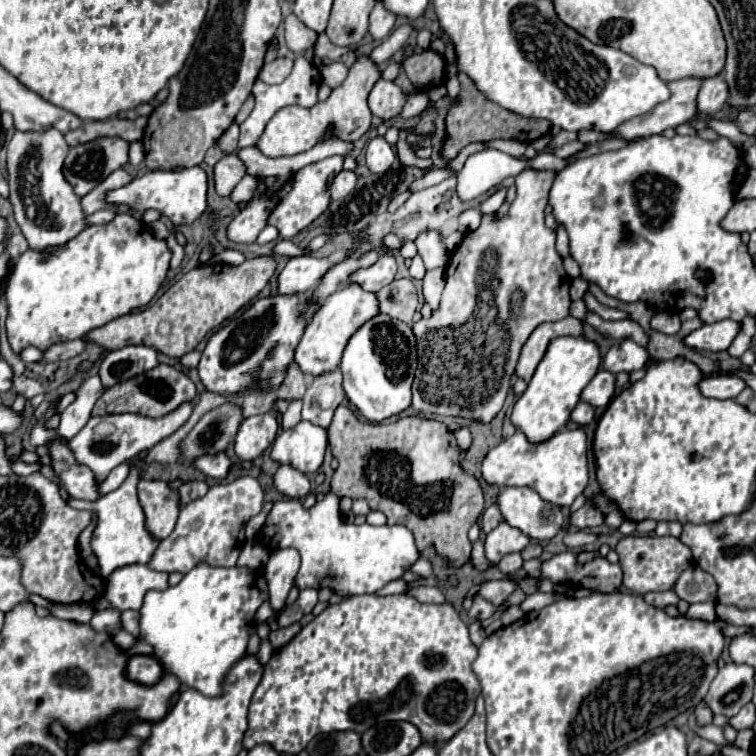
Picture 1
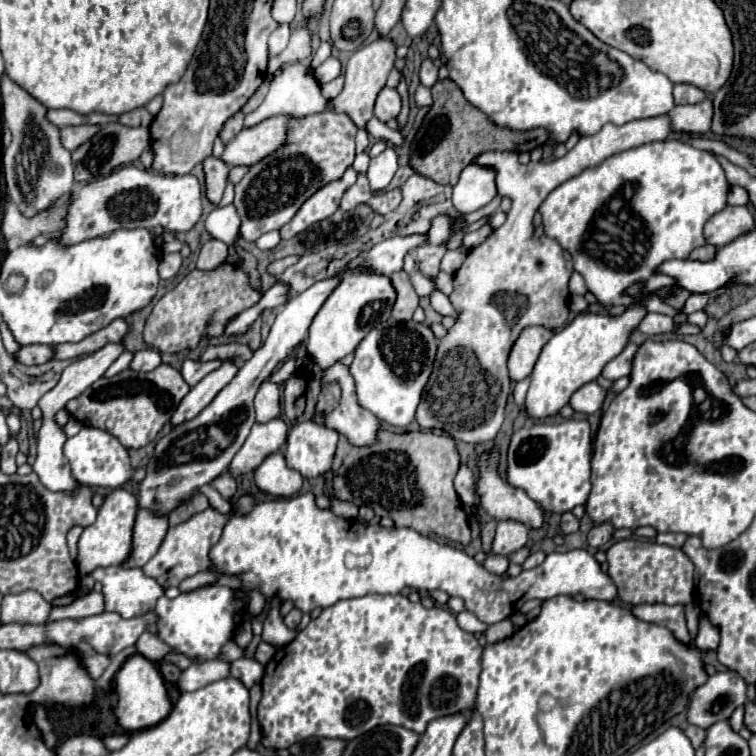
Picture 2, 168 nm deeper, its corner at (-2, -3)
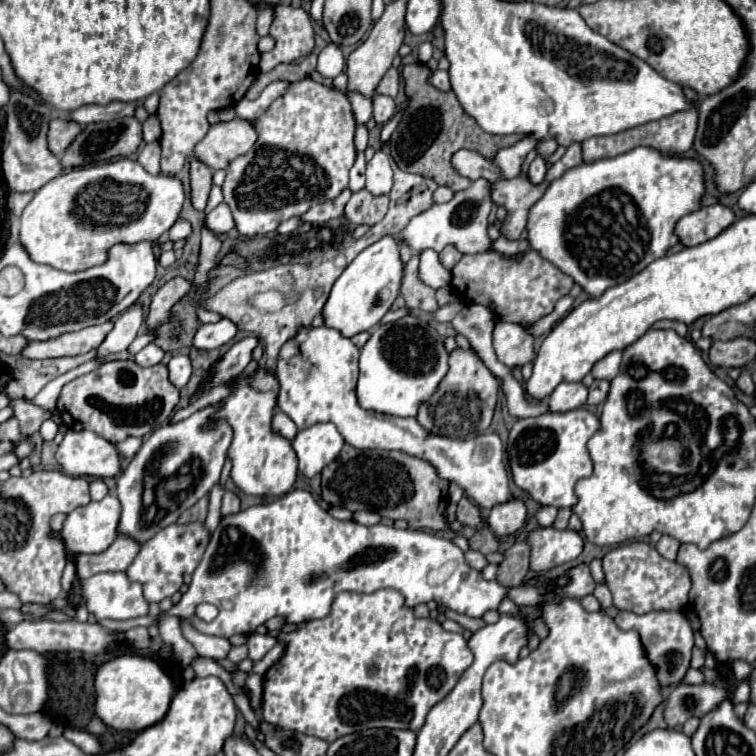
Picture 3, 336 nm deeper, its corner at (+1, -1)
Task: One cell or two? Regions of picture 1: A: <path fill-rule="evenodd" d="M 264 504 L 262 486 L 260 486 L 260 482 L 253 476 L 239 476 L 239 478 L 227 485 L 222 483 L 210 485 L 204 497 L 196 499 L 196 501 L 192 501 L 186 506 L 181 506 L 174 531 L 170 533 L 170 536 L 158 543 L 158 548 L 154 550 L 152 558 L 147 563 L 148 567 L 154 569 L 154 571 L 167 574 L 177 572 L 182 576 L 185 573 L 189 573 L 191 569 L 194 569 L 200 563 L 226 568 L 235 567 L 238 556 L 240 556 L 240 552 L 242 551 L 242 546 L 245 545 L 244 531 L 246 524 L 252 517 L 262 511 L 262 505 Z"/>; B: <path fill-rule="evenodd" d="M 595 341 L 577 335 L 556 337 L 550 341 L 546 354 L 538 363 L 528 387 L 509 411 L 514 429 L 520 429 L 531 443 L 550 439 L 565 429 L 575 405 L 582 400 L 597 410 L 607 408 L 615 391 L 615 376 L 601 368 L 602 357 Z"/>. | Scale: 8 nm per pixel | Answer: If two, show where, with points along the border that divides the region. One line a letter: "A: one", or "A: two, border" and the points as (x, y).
A: one
B: two, border (600, 367), (579, 393), (580, 399)

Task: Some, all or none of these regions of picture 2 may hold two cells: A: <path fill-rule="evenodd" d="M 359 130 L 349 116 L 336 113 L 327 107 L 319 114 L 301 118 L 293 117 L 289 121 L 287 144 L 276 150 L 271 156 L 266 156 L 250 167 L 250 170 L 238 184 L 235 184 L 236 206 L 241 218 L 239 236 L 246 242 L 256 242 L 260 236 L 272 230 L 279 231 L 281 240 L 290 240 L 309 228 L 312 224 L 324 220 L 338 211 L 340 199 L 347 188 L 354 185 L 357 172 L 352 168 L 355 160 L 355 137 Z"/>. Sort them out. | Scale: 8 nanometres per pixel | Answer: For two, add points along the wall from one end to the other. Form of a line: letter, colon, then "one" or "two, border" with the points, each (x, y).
A: two, border (351, 165), (339, 177), (328, 181), (314, 191), (279, 230)

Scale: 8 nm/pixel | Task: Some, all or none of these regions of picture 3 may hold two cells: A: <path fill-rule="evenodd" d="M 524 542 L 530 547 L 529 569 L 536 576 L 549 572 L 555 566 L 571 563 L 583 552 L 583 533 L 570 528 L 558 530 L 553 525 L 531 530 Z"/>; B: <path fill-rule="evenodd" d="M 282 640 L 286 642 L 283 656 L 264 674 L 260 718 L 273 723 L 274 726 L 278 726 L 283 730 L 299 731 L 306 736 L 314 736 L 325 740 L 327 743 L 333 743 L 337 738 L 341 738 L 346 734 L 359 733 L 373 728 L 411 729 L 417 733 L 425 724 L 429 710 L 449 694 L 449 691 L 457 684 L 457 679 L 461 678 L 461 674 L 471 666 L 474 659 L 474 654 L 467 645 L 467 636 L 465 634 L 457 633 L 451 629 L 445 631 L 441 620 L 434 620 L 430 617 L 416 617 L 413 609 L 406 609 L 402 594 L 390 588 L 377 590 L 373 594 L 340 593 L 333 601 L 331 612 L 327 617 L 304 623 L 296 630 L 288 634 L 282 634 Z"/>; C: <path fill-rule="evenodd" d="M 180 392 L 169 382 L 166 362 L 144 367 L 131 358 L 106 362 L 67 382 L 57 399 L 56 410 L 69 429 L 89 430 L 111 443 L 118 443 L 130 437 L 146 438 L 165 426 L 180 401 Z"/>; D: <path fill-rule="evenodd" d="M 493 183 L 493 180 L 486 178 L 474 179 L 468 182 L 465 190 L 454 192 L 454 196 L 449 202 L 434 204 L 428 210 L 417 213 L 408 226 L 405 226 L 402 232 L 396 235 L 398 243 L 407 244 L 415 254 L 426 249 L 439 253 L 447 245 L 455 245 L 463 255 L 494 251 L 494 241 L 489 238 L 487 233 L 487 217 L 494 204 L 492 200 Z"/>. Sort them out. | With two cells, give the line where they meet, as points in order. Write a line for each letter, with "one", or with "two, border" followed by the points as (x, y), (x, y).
A: one
B: one
C: one
D: one

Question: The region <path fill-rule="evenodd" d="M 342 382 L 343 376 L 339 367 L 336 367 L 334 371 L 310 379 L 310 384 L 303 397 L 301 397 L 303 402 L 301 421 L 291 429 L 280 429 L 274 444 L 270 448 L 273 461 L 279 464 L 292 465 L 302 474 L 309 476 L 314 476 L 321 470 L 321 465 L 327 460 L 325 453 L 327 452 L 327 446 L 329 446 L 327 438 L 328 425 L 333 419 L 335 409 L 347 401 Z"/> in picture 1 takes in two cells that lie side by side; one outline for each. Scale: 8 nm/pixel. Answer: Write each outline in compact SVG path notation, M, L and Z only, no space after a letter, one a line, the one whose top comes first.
M339 367L334 371L312 377L305 394L301 397L301 420L328 428L335 409L347 401L342 382L343 376Z
M301 420L291 429L280 429L270 448L271 459L279 464L292 465L302 474L314 476L327 460L327 446L327 428Z

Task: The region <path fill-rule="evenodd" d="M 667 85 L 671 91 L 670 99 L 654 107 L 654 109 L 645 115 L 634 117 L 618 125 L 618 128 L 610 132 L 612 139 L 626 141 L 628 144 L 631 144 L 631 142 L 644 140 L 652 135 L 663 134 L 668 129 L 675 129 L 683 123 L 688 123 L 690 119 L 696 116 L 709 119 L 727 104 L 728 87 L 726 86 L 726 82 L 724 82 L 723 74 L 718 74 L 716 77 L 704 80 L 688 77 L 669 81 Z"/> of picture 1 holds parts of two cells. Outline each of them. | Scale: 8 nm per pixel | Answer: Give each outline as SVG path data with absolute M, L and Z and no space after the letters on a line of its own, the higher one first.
M723 74L703 80L698 96L696 96L696 111L699 118L709 119L727 104L728 87Z
M688 77L669 81L670 99L654 107L645 115L634 117L618 125L611 131L613 140L644 140L656 134L663 134L668 129L675 129L697 116L696 96L703 83L702 79Z

